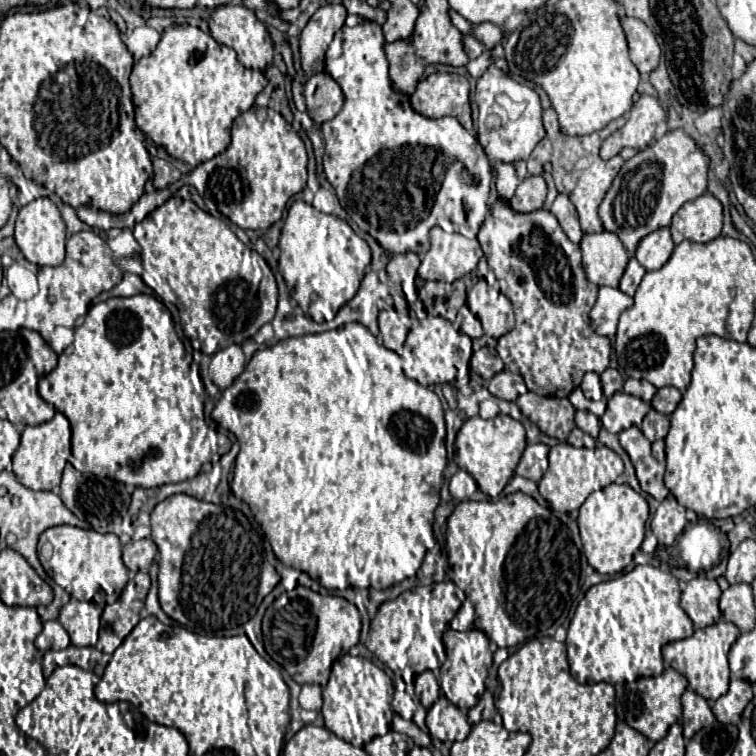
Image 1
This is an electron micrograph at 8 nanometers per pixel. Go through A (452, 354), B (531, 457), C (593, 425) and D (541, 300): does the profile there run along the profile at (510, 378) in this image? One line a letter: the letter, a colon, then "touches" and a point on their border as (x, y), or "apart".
A: apart
B: apart
C: apart
D: touches (521, 376)

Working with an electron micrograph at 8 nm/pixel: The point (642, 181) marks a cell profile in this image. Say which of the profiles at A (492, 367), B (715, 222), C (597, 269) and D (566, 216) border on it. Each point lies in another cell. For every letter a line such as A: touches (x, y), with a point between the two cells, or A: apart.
A: apart
B: touches (683, 204)
C: touches (619, 240)
D: apart

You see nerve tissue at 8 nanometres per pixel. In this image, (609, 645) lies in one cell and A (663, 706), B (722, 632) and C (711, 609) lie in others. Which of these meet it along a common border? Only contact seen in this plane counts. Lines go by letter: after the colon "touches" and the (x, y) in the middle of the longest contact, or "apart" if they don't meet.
A: touches (639, 677)
B: touches (670, 642)
C: touches (683, 608)

